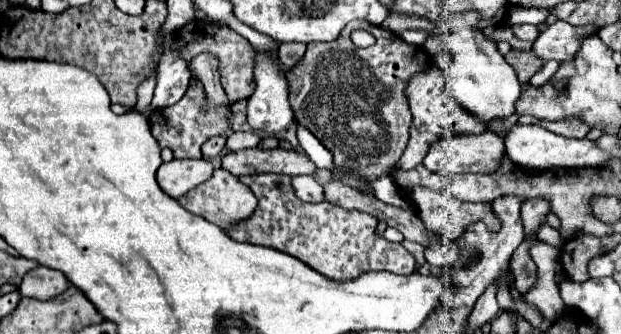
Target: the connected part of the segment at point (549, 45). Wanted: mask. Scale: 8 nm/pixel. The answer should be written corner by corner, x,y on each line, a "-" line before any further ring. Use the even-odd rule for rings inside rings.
557,21
537,37
537,41
533,43
533,51
542,61
571,61
581,49
581,41
595,35
597,31
599,27
595,25
573,27
569,23

